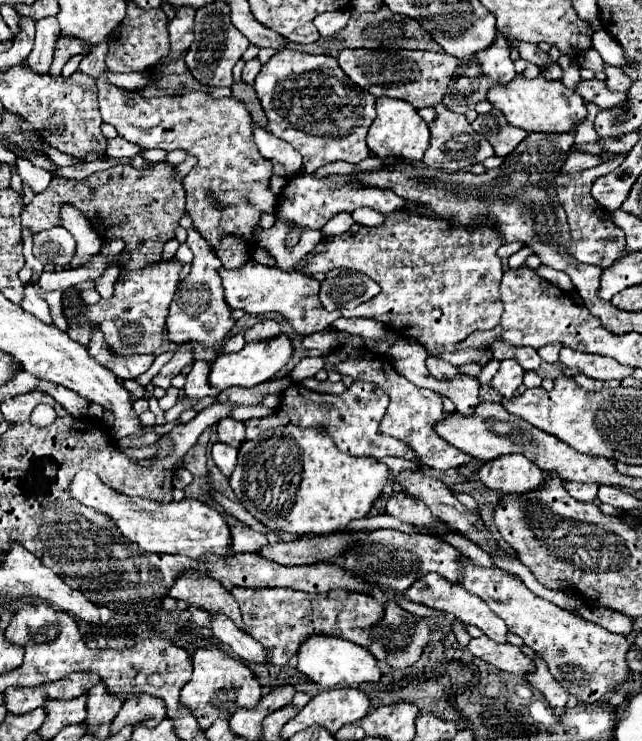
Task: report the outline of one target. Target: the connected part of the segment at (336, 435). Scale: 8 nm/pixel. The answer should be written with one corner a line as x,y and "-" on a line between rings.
353,382
351,388
347,388
343,394
339,396
331,396
331,394
319,394
313,390
307,390
299,384
287,388
281,394
281,408
277,410
277,414
267,416
267,418
253,418
247,420
247,440
257,438
261,432
275,428
275,426
301,426
301,428
323,428
333,442
339,446
339,450
343,450
345,454
351,456
373,456
373,458
383,458
383,456
399,456
405,460
411,460
415,464
421,464
419,458
413,454
413,450
405,448
403,442
391,438
391,436
383,436
379,434
379,424
381,418
385,414
385,406
389,404
389,396
373,382

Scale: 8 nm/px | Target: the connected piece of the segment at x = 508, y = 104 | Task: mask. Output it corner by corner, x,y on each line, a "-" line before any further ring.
517,76
517,80
513,80
507,86
495,86
489,90
487,100
505,114
507,122
523,128
527,132
569,132
575,126
579,126
585,116
587,116
587,108
585,108
585,100
563,86
563,82
551,82
545,80
543,76
537,76
533,80
527,80
523,76

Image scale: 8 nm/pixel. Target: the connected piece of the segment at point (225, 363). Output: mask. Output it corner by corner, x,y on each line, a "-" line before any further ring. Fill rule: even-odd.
285,334
271,338
271,340
261,340
261,342
247,342
245,348
237,354
223,354
217,356
217,360
211,364
211,372
209,372
209,384
215,386
217,390
225,390
225,388
233,388
233,386
241,386
241,388
253,388
261,382
271,380
291,358
293,348
291,342

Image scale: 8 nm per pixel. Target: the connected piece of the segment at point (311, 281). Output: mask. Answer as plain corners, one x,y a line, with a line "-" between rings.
249,260
241,270
219,270
225,288
225,300
233,310
247,310
249,314
269,314
277,312
291,324
295,334
309,336
313,332
323,332
331,326
341,312
327,312
319,302
319,282
313,276
299,272
283,272
279,268
263,266
255,260

